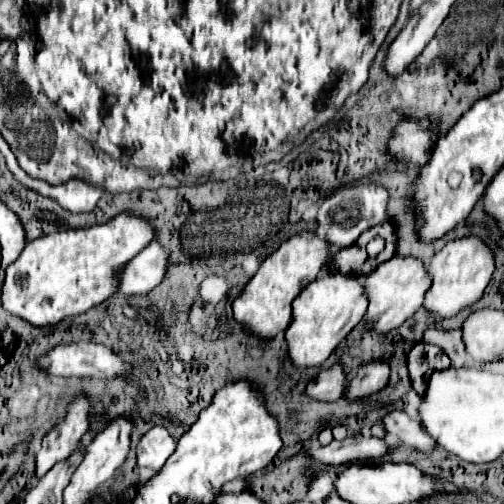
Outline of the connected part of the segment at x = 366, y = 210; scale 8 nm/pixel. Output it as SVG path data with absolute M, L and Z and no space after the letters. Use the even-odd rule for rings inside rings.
M355 183L355 185L339 187L331 197L323 201L323 205L317 211L319 233L323 233L327 241L339 249L349 247L357 241L357 237L363 231L381 225L385 221L387 203L389 203L389 191L381 183Z

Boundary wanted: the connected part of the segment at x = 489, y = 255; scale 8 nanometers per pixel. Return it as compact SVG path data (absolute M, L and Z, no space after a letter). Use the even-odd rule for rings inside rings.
M467 235L461 239L449 241L431 261L427 271L433 277L433 285L425 295L425 309L435 313L441 319L453 317L465 307L471 307L475 301L481 299L483 289L489 285L491 275L495 271L495 257L493 249L477 235Z

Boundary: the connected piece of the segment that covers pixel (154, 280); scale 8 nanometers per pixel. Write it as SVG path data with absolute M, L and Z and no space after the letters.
M149 243L137 257L133 257L119 273L123 295L147 295L157 287L169 269L169 251L159 243Z

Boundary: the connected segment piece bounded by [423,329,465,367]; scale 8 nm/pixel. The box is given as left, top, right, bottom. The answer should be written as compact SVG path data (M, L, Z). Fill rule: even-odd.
M425 329L425 343L441 347L455 367L465 367L465 345L461 341L461 331L443 331L443 329Z

